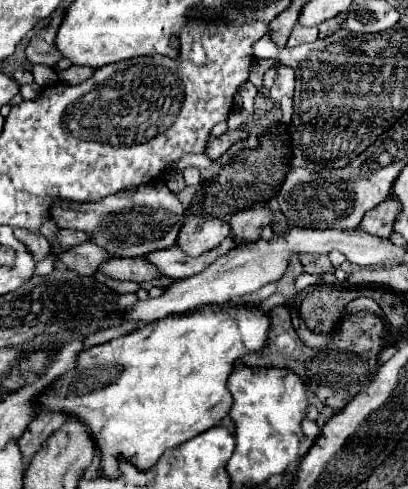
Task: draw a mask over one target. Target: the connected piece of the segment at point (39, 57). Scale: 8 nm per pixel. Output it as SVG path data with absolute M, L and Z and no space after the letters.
M49 25L45 29L39 29L31 37L31 41L29 41L27 49L25 49L29 63L33 63L33 65L41 63L41 65L53 67L53 65L57 65L57 61L63 59L61 51L57 51L55 35L57 35L57 25Z

